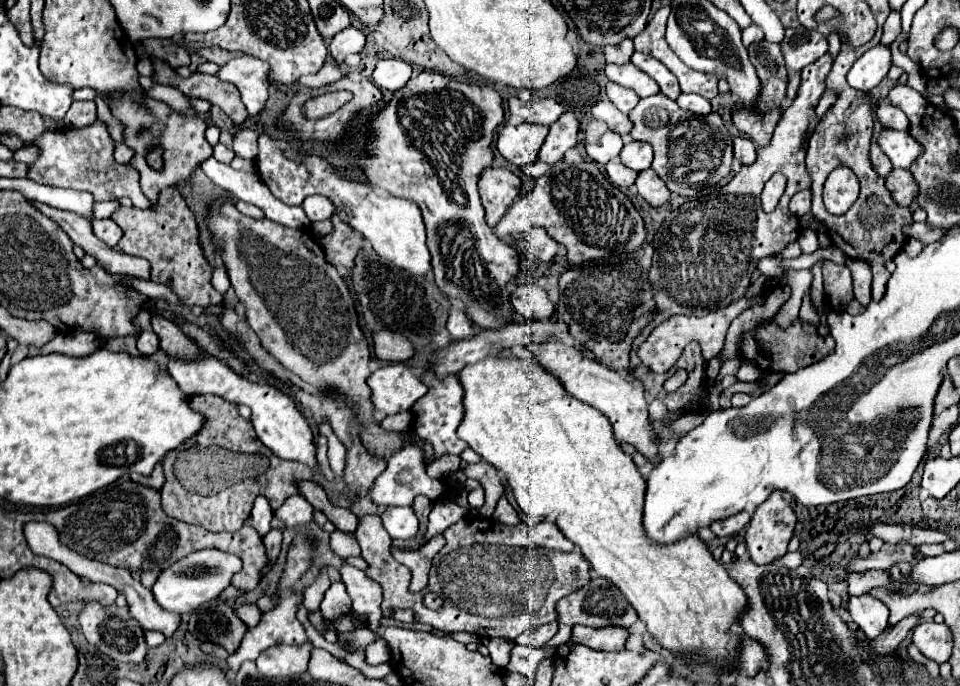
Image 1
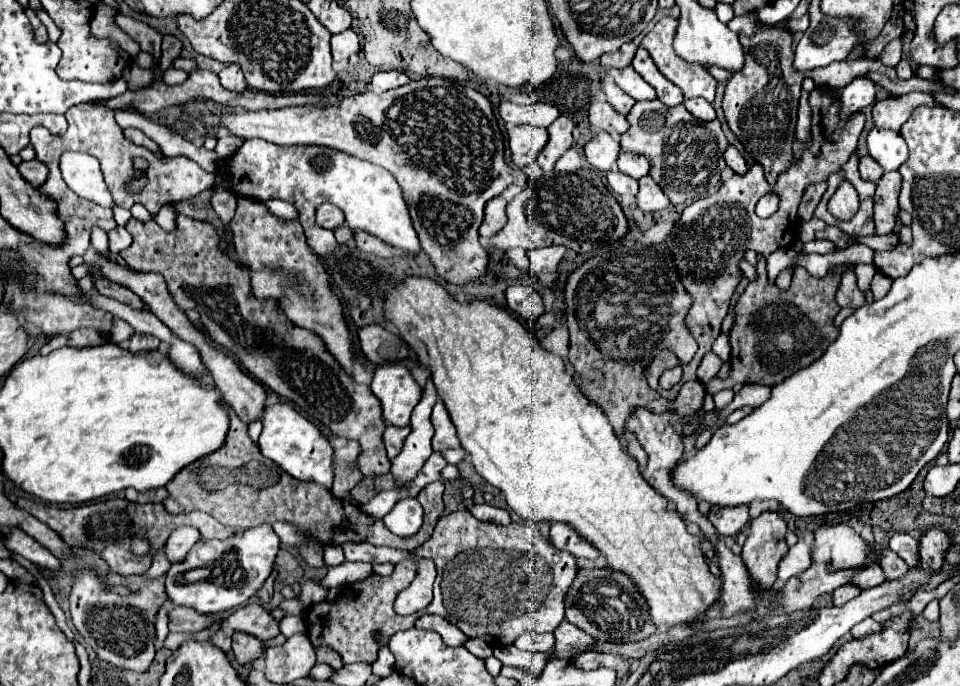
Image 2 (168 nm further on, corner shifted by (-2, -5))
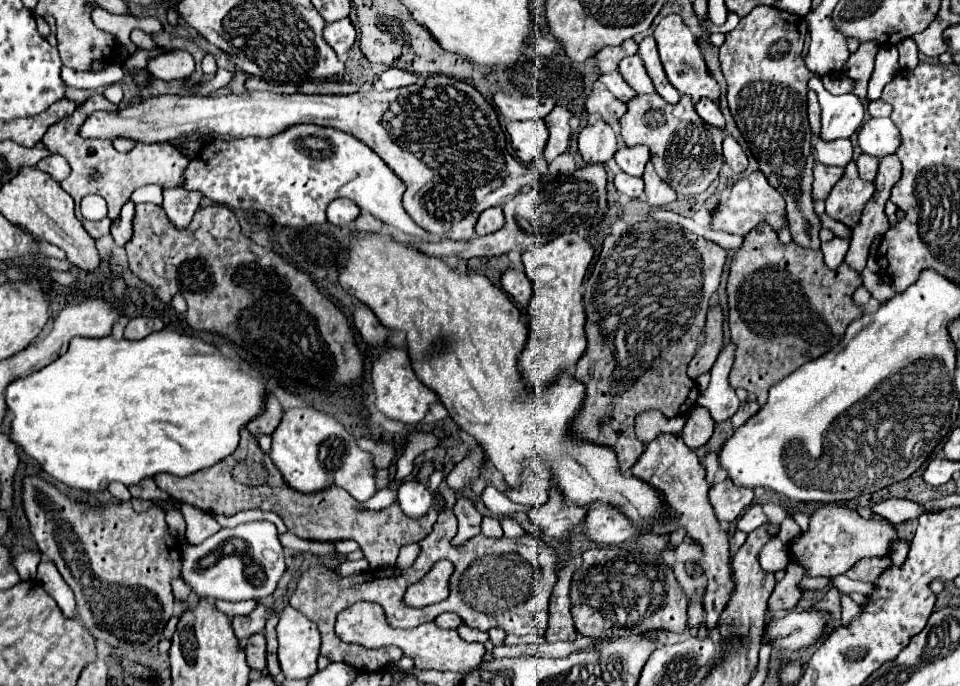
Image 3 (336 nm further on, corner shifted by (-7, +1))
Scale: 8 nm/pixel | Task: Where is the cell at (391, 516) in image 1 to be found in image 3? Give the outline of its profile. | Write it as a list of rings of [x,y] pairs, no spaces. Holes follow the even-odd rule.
[[[406,480],[398,488],[398,504],[410,518],[424,516],[426,510],[430,510],[432,506],[432,496],[428,492],[428,486],[424,486],[418,480]]]

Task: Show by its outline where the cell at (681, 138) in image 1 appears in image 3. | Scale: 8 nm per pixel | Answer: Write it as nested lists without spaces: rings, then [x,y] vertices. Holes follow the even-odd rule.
[[[636,94],[628,102],[626,114],[620,118],[620,126],[626,146],[646,144],[650,148],[650,160],[654,166],[648,162],[642,176],[642,180],[646,182],[646,196],[650,206],[660,208],[674,202],[676,192],[684,196],[700,194],[718,178],[718,172],[722,168],[724,132],[710,128],[710,124],[704,124],[696,114],[690,98],[682,96],[678,104],[668,104],[658,94]]]

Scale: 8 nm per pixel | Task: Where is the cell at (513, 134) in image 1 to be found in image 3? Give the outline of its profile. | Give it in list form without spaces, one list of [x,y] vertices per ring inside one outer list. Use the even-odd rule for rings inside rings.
[[[524,120],[524,122],[508,122],[506,126],[512,148],[522,162],[532,162],[544,152],[544,144],[548,140],[548,128],[544,120]]]

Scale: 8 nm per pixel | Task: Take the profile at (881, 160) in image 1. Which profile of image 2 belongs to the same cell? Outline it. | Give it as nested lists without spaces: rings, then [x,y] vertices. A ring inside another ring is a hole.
[[[863,156],[863,158],[861,158],[861,162],[859,162],[859,172],[861,172],[861,178],[873,180],[873,182],[877,182],[877,180],[883,176],[881,166],[879,166],[871,156]]]

